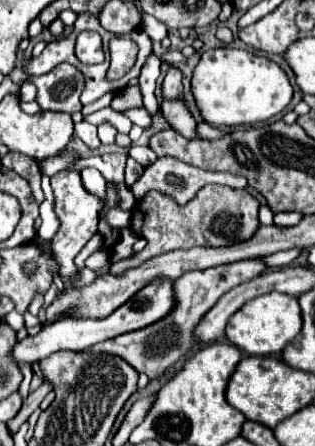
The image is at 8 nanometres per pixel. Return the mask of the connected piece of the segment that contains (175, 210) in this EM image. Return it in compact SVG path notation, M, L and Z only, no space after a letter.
M217 184L203 186L197 192L197 196L185 206L179 206L177 202L173 202L171 198L159 192L151 192L133 208L133 222L131 222L131 230L137 236L143 236L147 240L147 246L133 258L113 264L109 268L109 274L113 276L123 274L125 270L145 264L153 256L173 252L173 250L193 248L201 244L221 248L221 246L243 242L249 236L253 236L261 226L257 212L259 212L259 202L247 190L235 190L235 188L217 186Z

